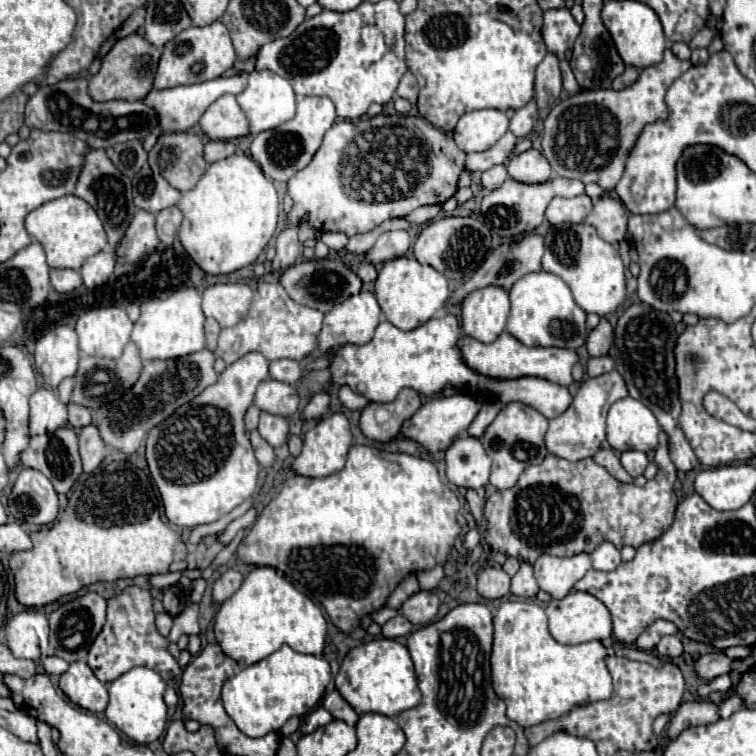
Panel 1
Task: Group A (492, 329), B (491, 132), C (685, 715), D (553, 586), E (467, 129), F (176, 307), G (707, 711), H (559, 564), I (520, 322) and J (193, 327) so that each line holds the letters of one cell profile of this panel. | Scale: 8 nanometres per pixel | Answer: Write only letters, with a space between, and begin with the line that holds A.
A
B E
C G
D H
F J
I

